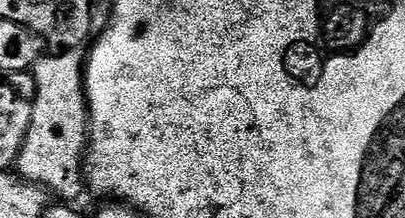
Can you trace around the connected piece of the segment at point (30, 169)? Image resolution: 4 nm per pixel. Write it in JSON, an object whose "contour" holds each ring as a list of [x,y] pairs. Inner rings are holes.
{"contour":[[[79,51],[44,55],[33,70],[35,97],[31,101],[31,122],[19,152],[18,176],[33,185],[42,185],[60,202],[72,199],[71,185],[80,184],[83,159],[89,140],[89,110],[85,88],[85,57]]]}

